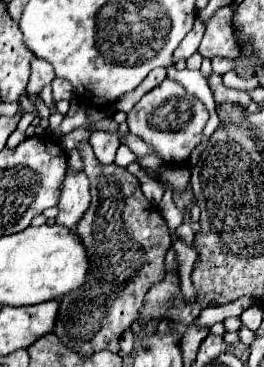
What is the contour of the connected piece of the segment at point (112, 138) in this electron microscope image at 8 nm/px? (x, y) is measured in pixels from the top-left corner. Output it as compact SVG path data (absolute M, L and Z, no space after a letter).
M95 130L95 132L91 132L89 144L93 146L93 152L95 152L95 156L97 156L99 162L113 164L115 152L117 152L117 148L119 148L119 138L117 138L115 134Z

